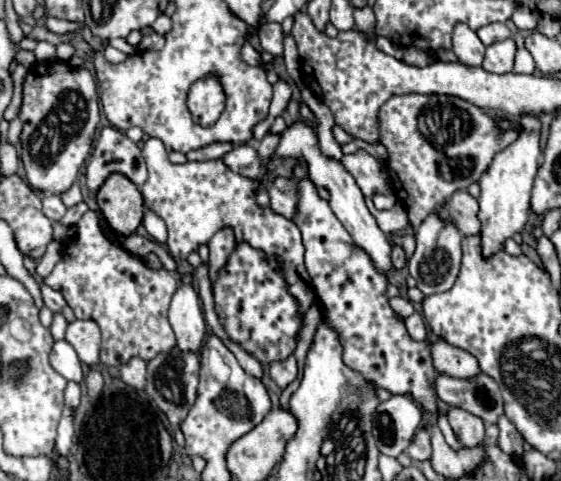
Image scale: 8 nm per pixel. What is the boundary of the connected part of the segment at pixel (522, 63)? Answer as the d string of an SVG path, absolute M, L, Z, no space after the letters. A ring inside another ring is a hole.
M519 49L517 55L515 55L515 73L525 73L525 75L531 75L535 73L535 63L533 63L533 57L527 49Z

